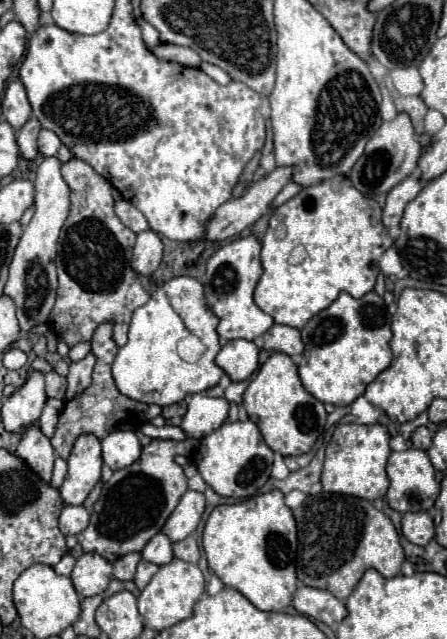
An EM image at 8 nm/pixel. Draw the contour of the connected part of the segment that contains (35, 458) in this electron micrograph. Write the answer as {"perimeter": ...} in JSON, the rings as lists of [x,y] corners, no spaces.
{"perimeter":[[[30,426],[26,428],[26,432],[22,434],[16,454],[26,460],[32,470],[46,482],[50,482],[52,476],[52,464],[54,464],[54,448],[50,444],[50,438],[46,438],[40,430],[40,426]]]}

